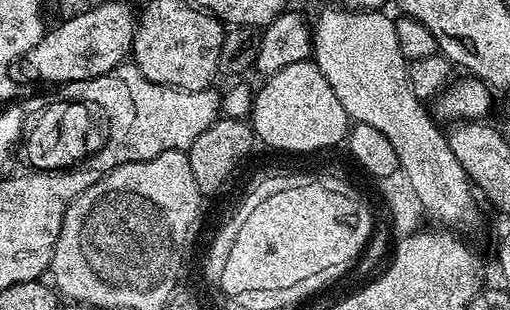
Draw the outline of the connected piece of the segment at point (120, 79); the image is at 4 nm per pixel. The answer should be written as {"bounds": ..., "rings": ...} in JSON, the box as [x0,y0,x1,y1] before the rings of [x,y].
{"bounds":[60,64,221,169],"rings":[[[120,64],[114,72],[99,78],[67,82],[60,85],[60,99],[72,102],[82,97],[86,101],[99,102],[111,117],[112,145],[103,154],[106,169],[117,168],[121,164],[139,162],[155,158],[167,150],[185,152],[221,116],[221,92],[212,87],[201,88],[198,92],[188,92],[173,88],[169,84],[156,84],[146,78],[136,64]]]}

